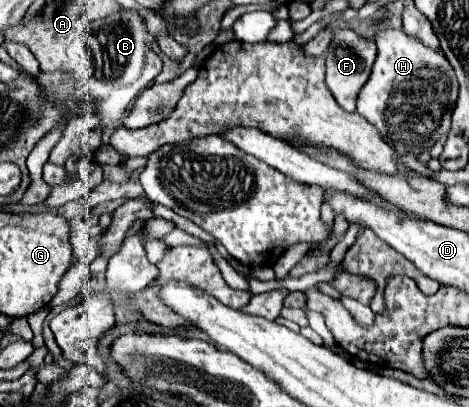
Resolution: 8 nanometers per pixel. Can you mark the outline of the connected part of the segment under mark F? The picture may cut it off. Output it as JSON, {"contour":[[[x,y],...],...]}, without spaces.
{"contour":[[[336,29],[332,35],[332,41],[326,49],[326,85],[330,93],[334,95],[336,103],[344,111],[356,111],[356,95],[362,89],[362,85],[370,77],[372,63],[376,59],[376,43],[364,37],[358,37],[352,29]]]}

